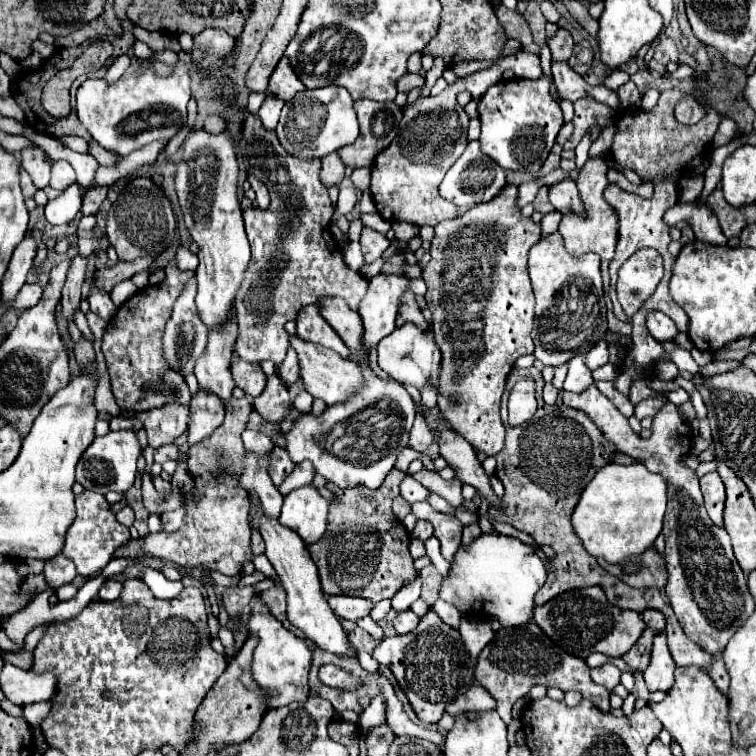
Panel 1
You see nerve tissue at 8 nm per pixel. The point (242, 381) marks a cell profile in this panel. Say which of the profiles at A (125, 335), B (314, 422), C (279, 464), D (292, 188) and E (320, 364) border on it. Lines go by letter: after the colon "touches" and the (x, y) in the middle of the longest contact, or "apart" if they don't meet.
A: apart
B: apart
C: apart
D: touches (246, 360)
E: apart

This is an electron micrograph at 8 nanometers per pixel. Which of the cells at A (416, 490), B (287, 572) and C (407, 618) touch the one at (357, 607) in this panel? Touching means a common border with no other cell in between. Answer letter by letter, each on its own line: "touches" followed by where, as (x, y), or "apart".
A: apart
B: touches (330, 606)
C: apart

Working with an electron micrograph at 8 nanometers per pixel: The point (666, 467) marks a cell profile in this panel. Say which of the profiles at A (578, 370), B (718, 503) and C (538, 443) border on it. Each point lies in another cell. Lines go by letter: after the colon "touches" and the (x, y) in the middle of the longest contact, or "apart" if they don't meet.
A: touches (580, 391)
B: touches (705, 508)
C: touches (594, 424)

